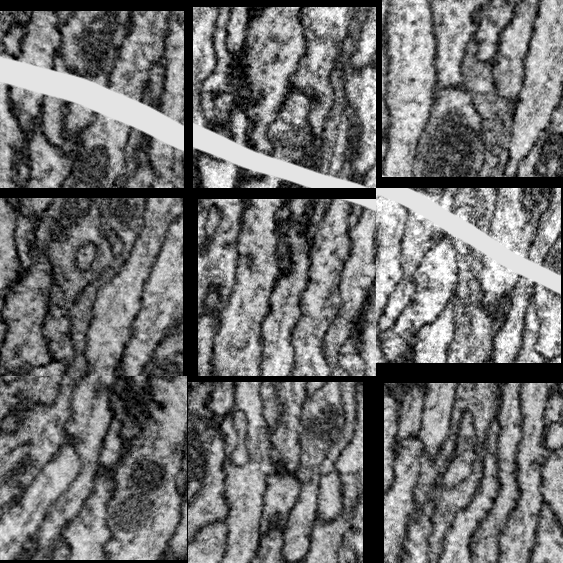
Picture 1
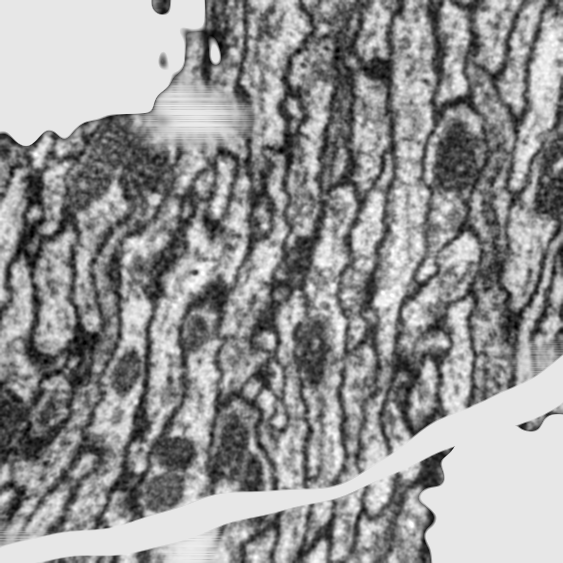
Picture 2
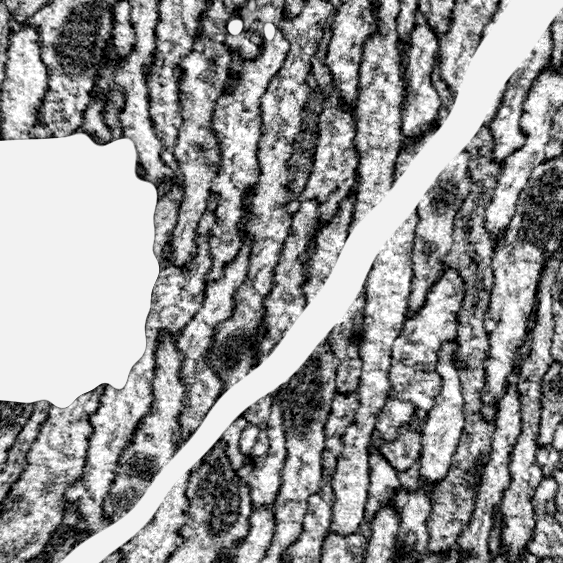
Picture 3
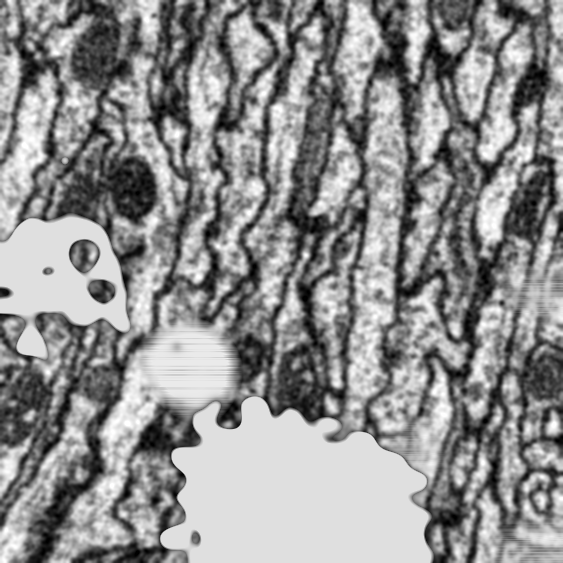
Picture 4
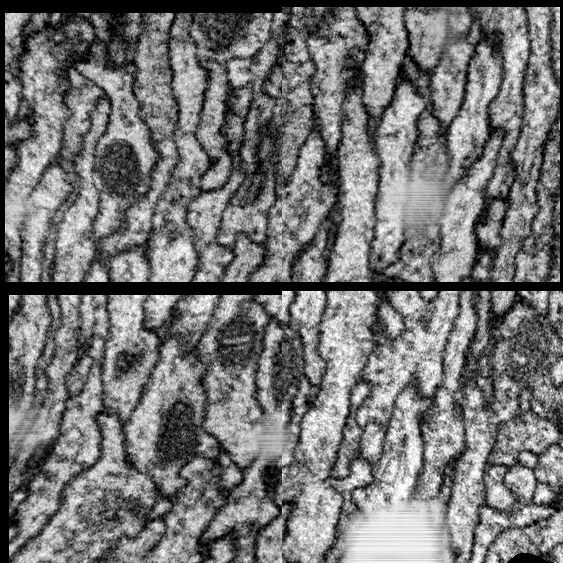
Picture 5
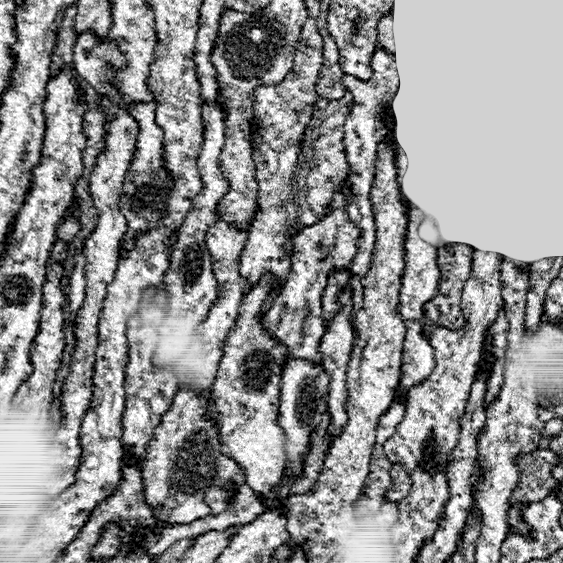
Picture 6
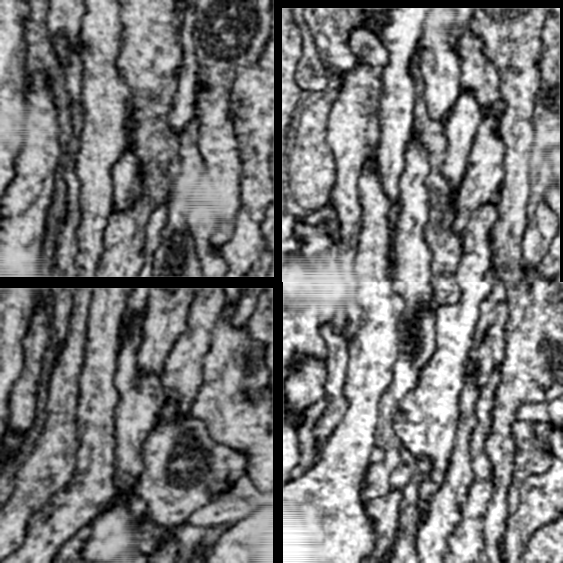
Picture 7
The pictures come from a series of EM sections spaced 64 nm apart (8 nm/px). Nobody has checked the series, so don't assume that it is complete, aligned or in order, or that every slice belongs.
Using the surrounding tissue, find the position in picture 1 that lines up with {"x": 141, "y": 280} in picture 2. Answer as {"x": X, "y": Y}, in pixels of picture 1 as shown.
{"x": 110, "y": 320}

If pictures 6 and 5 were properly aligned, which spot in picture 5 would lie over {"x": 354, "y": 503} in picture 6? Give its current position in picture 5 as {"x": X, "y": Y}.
{"x": 326, "y": 471}

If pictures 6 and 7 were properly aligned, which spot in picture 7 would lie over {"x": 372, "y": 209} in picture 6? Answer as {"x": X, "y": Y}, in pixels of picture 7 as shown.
{"x": 360, "y": 195}

